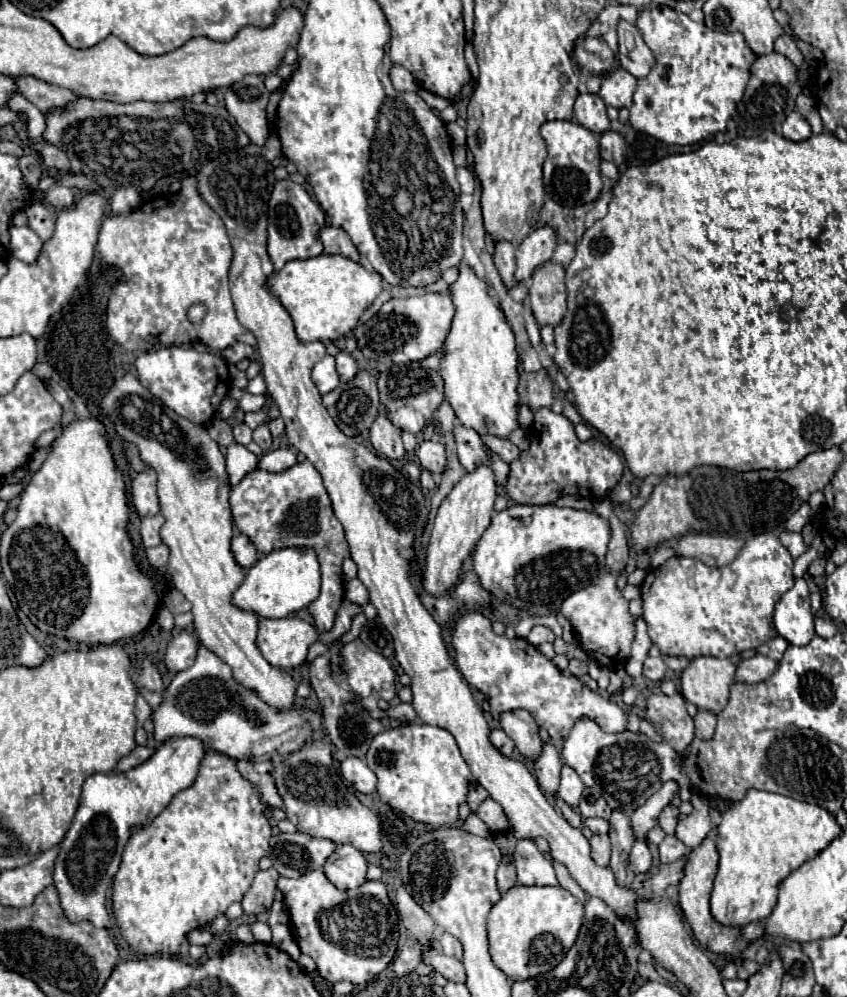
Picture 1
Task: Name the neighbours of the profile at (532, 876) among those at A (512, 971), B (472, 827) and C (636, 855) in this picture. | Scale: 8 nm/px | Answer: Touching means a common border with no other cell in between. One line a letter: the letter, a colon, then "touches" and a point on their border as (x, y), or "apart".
A: touches (537, 885)
B: apart
C: apart

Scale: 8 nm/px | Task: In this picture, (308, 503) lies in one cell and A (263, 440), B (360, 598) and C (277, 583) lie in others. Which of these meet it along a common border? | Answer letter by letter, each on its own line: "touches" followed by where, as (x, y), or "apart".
A: apart
B: touches (344, 589)
C: touches (318, 563)

